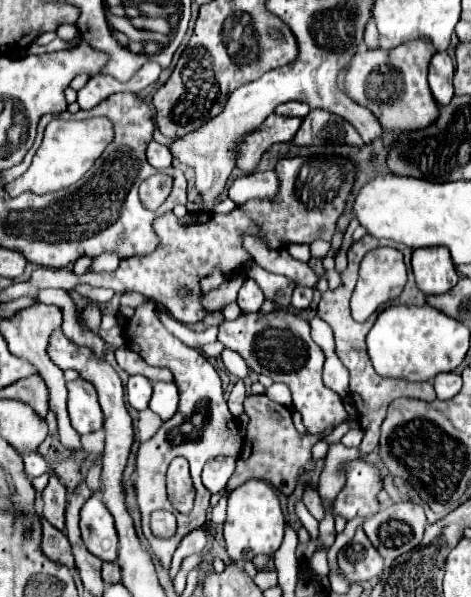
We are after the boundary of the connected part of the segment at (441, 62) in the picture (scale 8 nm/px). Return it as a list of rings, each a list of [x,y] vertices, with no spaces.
[[[436,53],[430,61],[428,83],[430,83],[434,99],[440,105],[450,103],[450,99],[454,95],[454,91],[452,91],[452,73],[454,73],[454,63],[448,57],[448,53]]]

